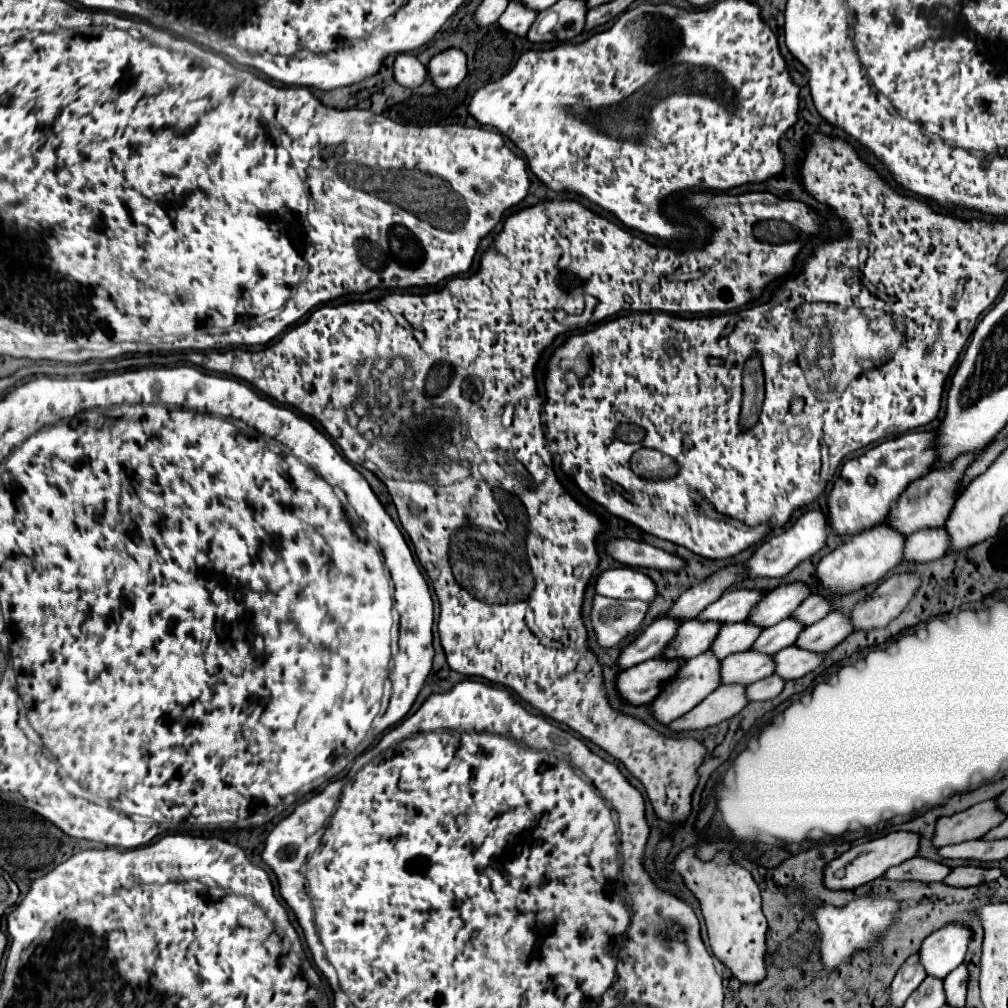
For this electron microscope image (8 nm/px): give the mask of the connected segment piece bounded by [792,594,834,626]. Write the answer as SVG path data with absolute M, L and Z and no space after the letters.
M812 594L812 596L808 596L808 598L800 604L800 608L798 608L792 616L798 618L800 622L804 622L806 626L810 626L810 624L818 622L820 618L828 616L828 614L832 612L832 608L834 608L834 606L832 606L832 602L830 602L828 596Z

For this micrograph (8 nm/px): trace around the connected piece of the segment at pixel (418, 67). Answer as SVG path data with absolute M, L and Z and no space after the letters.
M398 54L394 60L394 78L398 84L406 80L404 88L418 88L428 78L428 70L414 54Z

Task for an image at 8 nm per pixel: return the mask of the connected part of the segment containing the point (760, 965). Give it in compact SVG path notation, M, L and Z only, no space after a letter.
M684 848L672 862L672 868L684 878L684 884L700 900L702 916L708 928L712 954L742 984L760 984L766 980L766 916L762 914L760 888L752 874L732 860L728 850L716 854L710 862L696 858L696 848Z

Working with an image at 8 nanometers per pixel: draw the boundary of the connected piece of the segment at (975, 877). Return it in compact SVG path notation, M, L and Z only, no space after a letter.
M958 866L950 872L948 878L944 878L952 886L976 886L990 880L996 880L1002 874L1000 868L984 868L984 866Z

